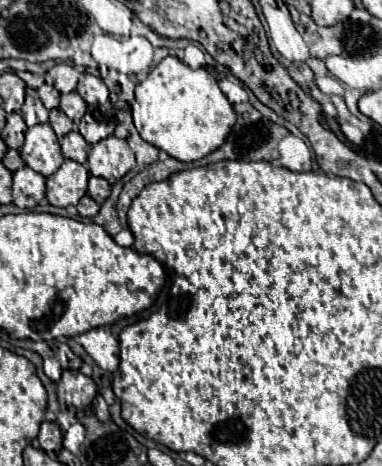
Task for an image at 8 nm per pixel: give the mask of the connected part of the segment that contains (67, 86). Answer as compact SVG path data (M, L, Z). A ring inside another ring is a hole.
M56 63L48 75L54 79L54 87L60 91L60 93L72 93L76 91L76 85L78 85L78 71L72 67L72 65L66 65L66 63Z

